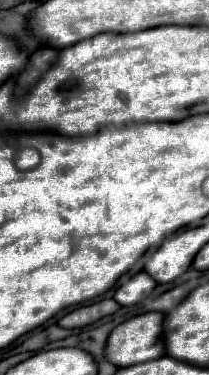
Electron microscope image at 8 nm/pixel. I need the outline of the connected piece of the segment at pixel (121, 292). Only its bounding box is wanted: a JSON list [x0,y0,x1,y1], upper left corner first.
[115,271,155,307]

